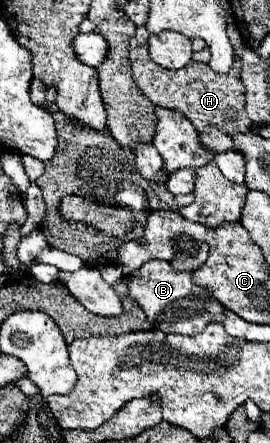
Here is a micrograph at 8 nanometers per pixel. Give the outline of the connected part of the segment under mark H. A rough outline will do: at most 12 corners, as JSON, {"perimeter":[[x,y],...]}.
{"perimeter":[[149,32],[129,38],[133,80],[155,104],[203,132],[253,128],[241,58],[227,74],[149,60]]}

